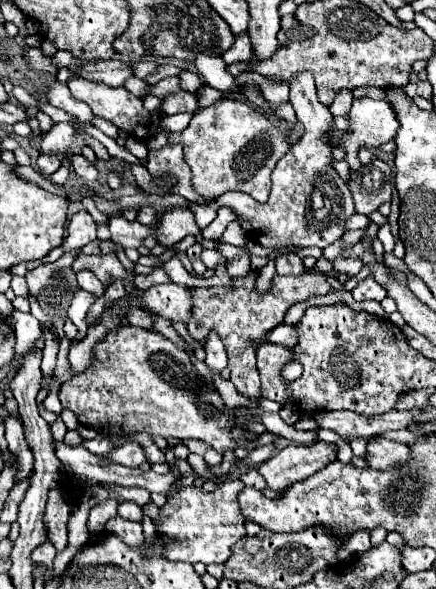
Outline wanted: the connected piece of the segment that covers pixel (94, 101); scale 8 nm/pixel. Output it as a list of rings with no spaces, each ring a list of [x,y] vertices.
[[[72,78],[68,80],[68,88],[72,92],[74,98],[86,102],[90,106],[90,110],[96,114],[96,116],[102,116],[106,118],[108,122],[112,122],[114,126],[118,126],[120,130],[124,130],[126,134],[138,138],[138,140],[148,140],[152,138],[154,134],[160,132],[160,112],[148,112],[144,106],[142,106],[142,100],[134,94],[130,94],[126,88],[110,88],[110,86],[94,86],[92,82],[82,82],[80,78]]]

